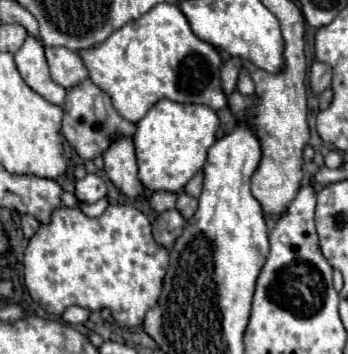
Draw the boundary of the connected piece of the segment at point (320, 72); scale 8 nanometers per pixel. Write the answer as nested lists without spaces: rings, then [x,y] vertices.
[[[314,62],[310,68],[310,90],[314,96],[320,96],[332,82],[332,68],[322,62]]]

